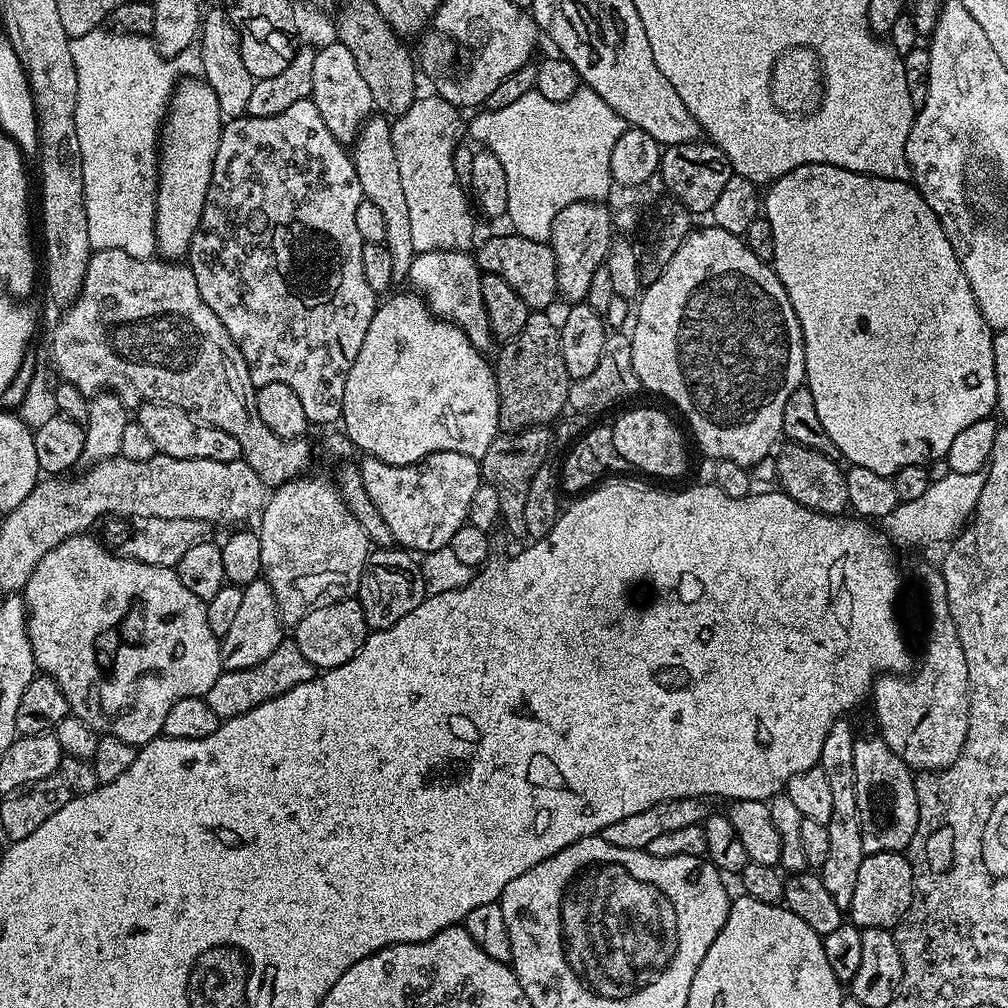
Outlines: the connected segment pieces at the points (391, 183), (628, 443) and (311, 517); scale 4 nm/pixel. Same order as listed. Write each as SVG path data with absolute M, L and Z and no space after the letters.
M383 114L369 116L356 135L350 155L358 174L358 182L364 191L364 199L374 202L374 206L382 210L382 218L386 218L384 244L390 250L390 259L394 262L394 281L407 281L412 259L417 252L410 235L410 209L402 190L402 174L398 174L398 154L394 154L389 117Z
M632 408L622 413L616 424L611 425L614 447L618 449L618 454L622 454L622 458L626 458L629 469L637 468L645 472L640 473L645 477L661 476L664 480L672 480L682 475L688 464L688 452L684 449L685 433L677 424L660 408Z
M305 474L286 482L267 497L259 513L262 573L278 602L280 623L294 626L319 604L347 600L360 590L370 545L358 518L340 497L340 489L324 476Z

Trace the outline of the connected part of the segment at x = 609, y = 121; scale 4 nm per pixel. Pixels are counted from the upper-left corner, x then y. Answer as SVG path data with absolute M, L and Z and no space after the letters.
M582 86L568 100L550 102L542 98L538 91L530 91L521 96L513 96L512 101L501 108L493 107L492 112L480 110L468 124L468 132L477 140L477 145L498 158L502 170L506 170L506 198L508 199L507 219L512 219L511 231L522 238L541 239L540 220L551 221L558 218L558 210L566 210L579 200L600 202L604 195L614 188L610 174L610 156L614 145L622 138L626 127L624 119L615 112L594 90Z

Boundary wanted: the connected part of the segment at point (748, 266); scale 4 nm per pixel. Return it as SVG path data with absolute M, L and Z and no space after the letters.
M707 226L708 228L697 227L695 230L689 232L688 236L682 242L682 246L678 246L678 250L674 254L674 258L670 258L670 262L666 262L666 270L662 270L662 274L656 279L652 284L647 285L643 289L642 295L639 297L638 303L634 308L634 322L636 320L636 325L630 328L630 335L632 338L632 357L634 358L634 370L636 371L637 378L640 379L641 385L645 389L649 388L652 392L657 392L660 396L665 396L678 411L684 415L683 423L686 425L688 423L687 431L690 433L692 431L692 436L696 439L696 444L701 448L703 455L714 460L725 460L726 462L738 462L745 466L753 466L759 460L764 460L768 455L771 457L773 455L774 449L777 447L776 439L781 439L784 427L782 426L782 410L786 410L786 398L790 398L790 394L794 394L796 388L801 387L805 383L804 379L804 339L802 338L802 330L800 329L800 323L798 322L798 314L794 314L794 306L790 302L790 298L786 294L786 290L782 286L782 282L778 278L778 274L774 269L772 269L771 263L769 261L758 258L758 254L751 252L746 245L744 245L743 239L734 234L730 234L726 230L715 226Z

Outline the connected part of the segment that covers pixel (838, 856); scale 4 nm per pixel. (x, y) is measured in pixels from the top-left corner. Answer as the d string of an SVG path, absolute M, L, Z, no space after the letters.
M841 718L830 726L830 734L822 741L822 754L818 767L826 770L826 779L830 785L834 801L834 811L830 814L828 829L830 830L830 851L826 862L818 869L822 886L834 898L841 910L850 906L850 898L854 898L854 886L858 882L858 866L862 866L865 858L862 846L862 826L858 822L858 786L854 782L854 746L858 733Z

